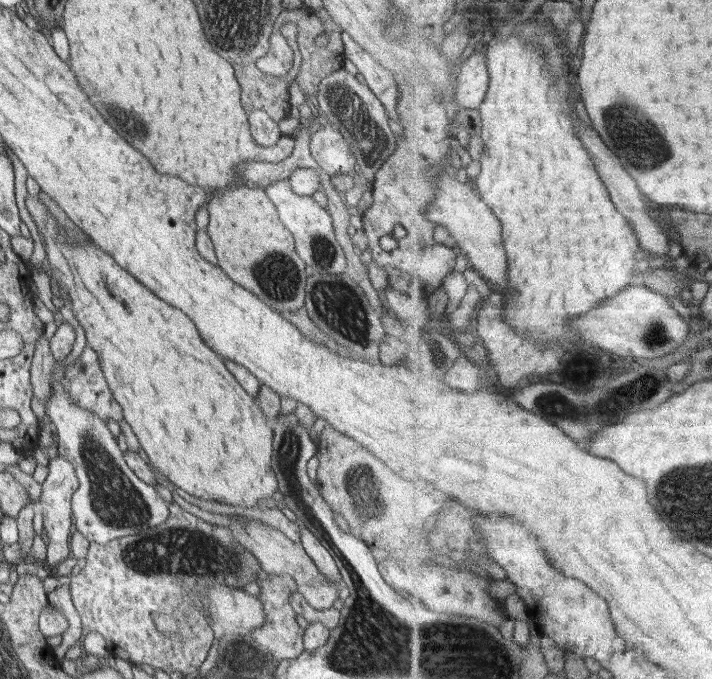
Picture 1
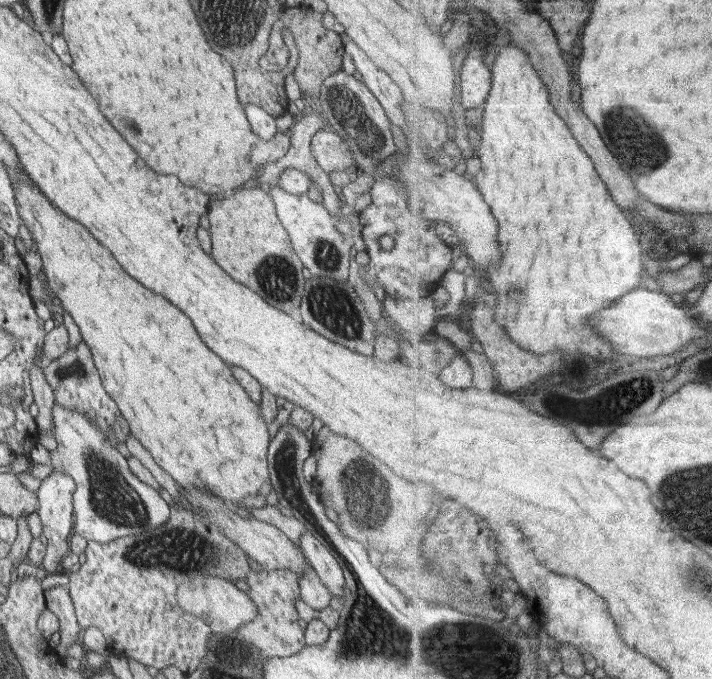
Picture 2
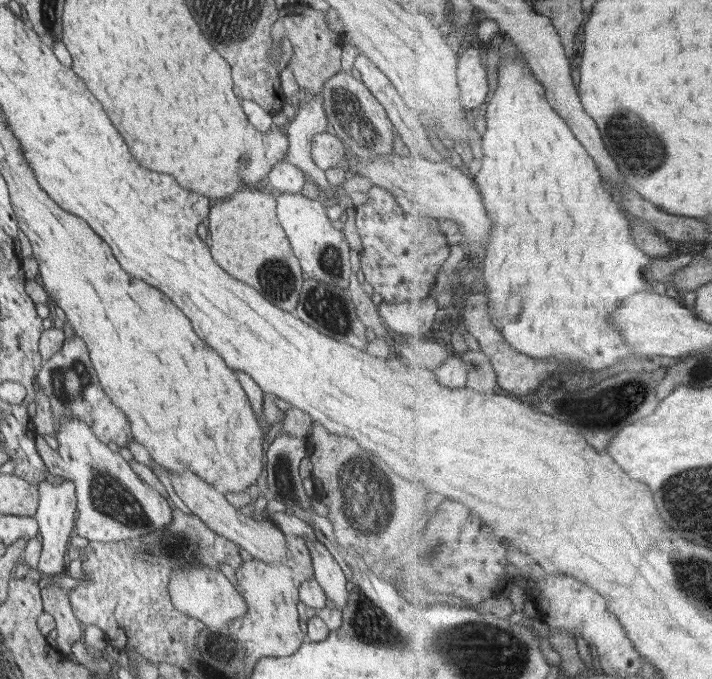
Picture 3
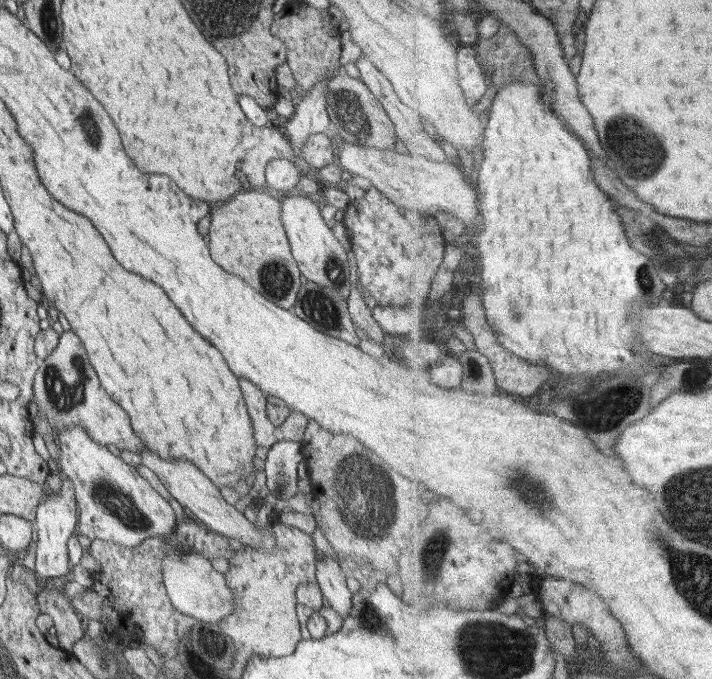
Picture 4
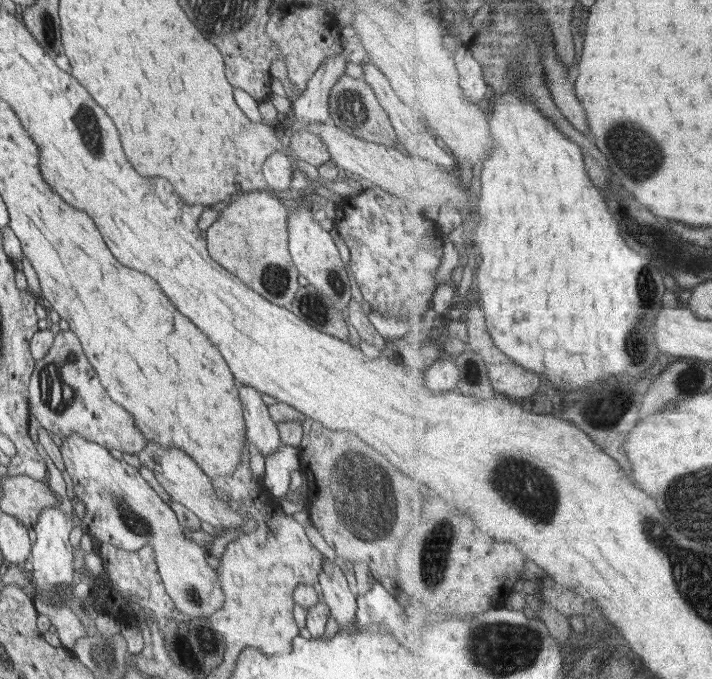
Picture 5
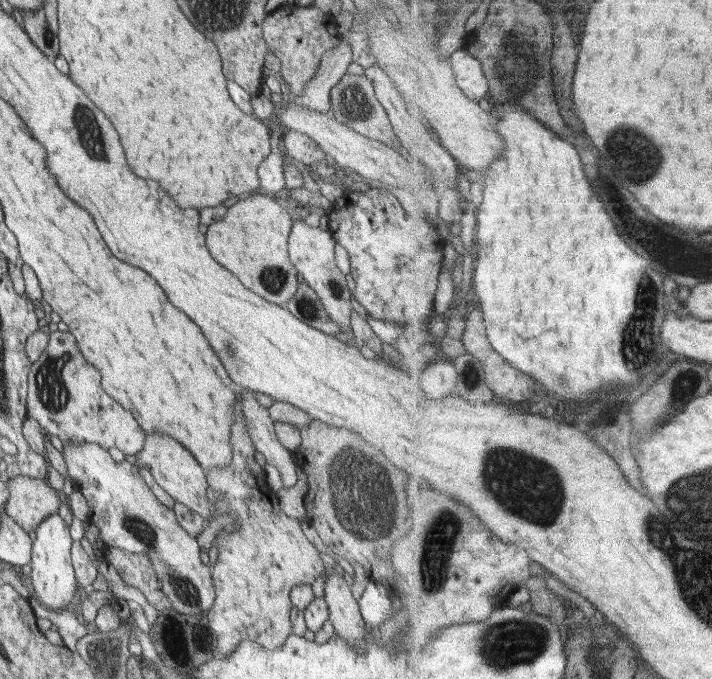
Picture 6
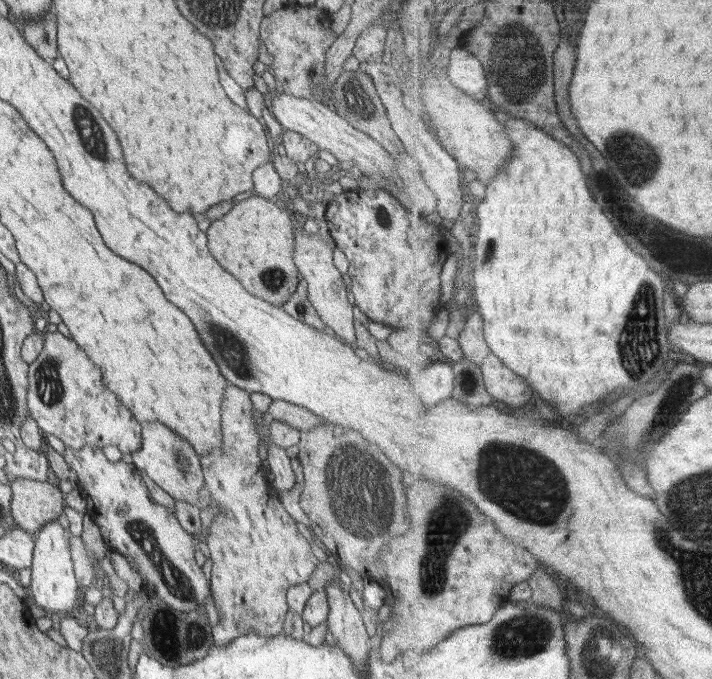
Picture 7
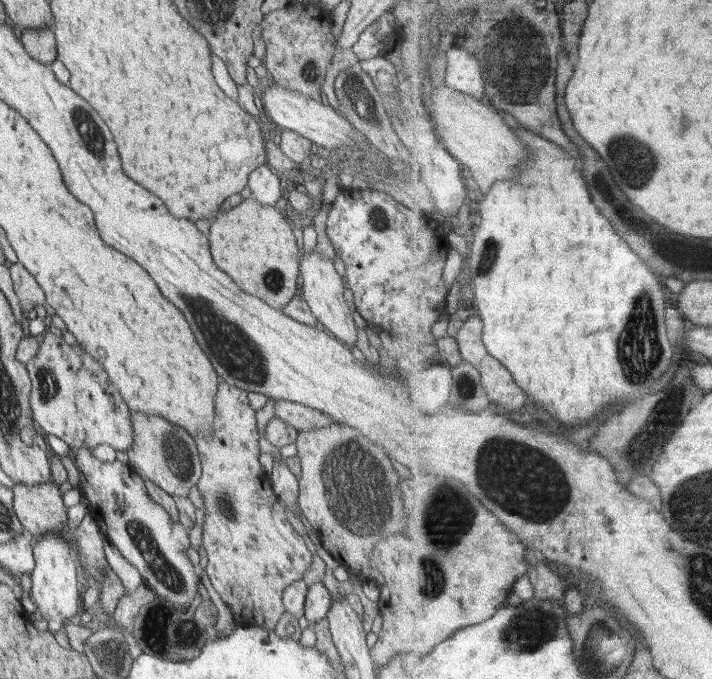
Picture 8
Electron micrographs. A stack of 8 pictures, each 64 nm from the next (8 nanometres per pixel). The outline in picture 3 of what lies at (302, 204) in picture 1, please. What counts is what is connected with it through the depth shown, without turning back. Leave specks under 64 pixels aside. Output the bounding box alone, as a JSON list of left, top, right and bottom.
[274,192,350,291]

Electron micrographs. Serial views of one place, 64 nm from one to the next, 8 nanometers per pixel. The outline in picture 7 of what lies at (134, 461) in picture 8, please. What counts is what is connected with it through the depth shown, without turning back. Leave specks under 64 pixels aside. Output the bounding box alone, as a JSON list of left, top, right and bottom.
[132,421,204,511]

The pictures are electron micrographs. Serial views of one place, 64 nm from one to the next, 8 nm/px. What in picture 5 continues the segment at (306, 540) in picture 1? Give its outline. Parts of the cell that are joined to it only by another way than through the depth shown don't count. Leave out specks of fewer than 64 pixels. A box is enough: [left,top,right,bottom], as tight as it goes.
[316,559,357,631]

